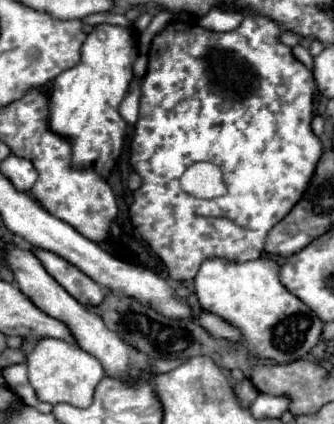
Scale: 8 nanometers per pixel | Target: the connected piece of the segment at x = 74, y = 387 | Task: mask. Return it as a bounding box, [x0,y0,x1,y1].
[27,338,105,408]

